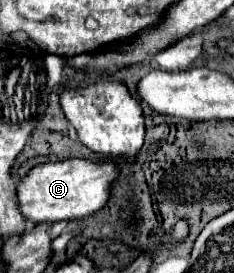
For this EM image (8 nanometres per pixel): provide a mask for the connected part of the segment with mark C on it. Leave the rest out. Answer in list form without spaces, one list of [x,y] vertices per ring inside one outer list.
[[[66,159],[56,163],[36,165],[26,177],[18,181],[18,201],[22,215],[34,223],[56,223],[88,217],[100,211],[108,199],[112,183],[118,179],[120,171],[112,159],[94,163],[88,159]]]

